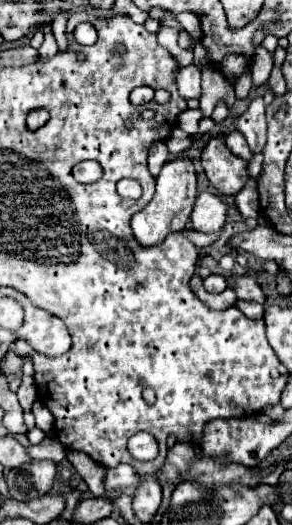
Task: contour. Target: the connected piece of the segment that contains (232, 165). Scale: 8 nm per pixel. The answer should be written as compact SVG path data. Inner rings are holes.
M211 139L201 155L203 169L211 185L223 195L235 195L249 179L245 171L245 161L233 155L223 139Z

